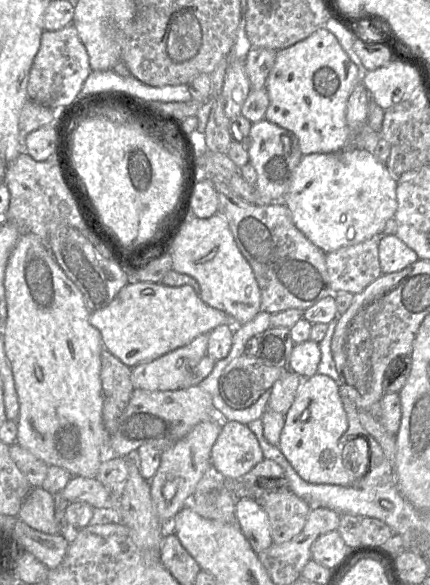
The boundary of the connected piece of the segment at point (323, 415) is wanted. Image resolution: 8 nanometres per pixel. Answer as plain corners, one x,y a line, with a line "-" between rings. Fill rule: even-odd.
316,373
302,379
297,396
285,415
279,449
298,475
306,482
320,485
352,486
356,470
343,475
345,463
353,455
355,446
344,444
341,452
341,437
348,429
347,415
340,396
340,385
329,376
-
347,450
350,456
346,457

